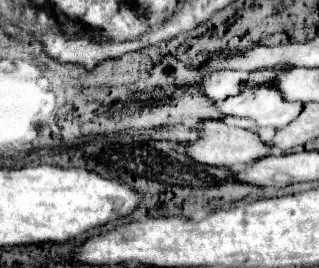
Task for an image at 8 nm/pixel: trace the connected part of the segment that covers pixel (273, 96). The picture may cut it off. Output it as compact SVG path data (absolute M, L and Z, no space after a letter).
M256 87L256 89L244 89L242 95L236 97L228 97L220 103L220 111L226 115L236 115L242 119L252 119L256 125L260 127L286 127L288 123L292 123L292 119L302 111L302 103L288 103L280 97L278 89L272 87Z

